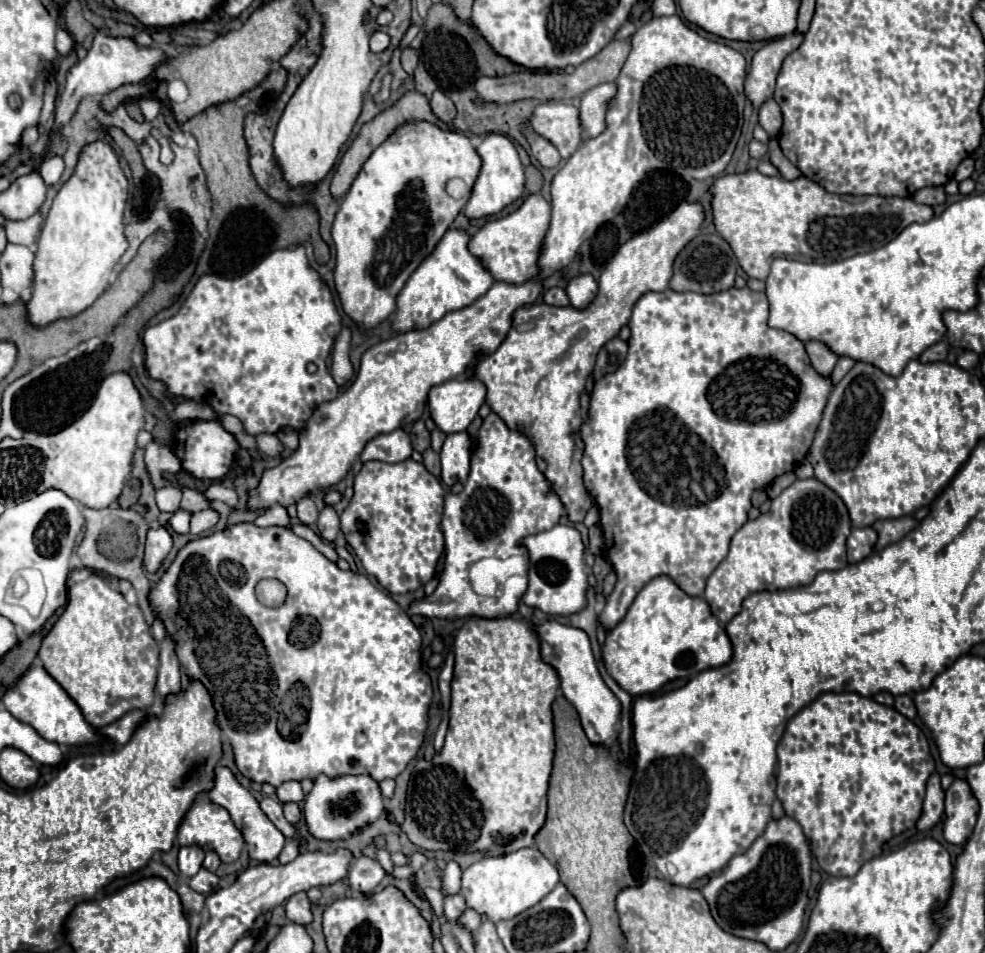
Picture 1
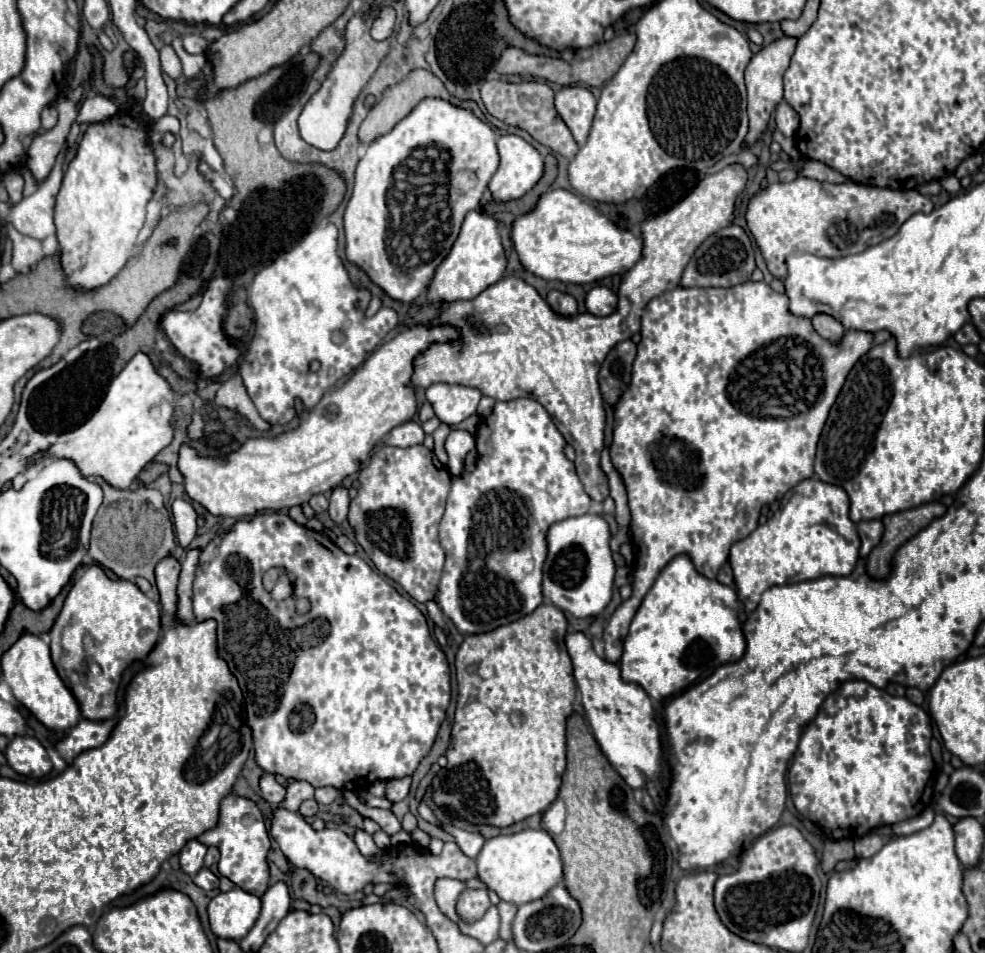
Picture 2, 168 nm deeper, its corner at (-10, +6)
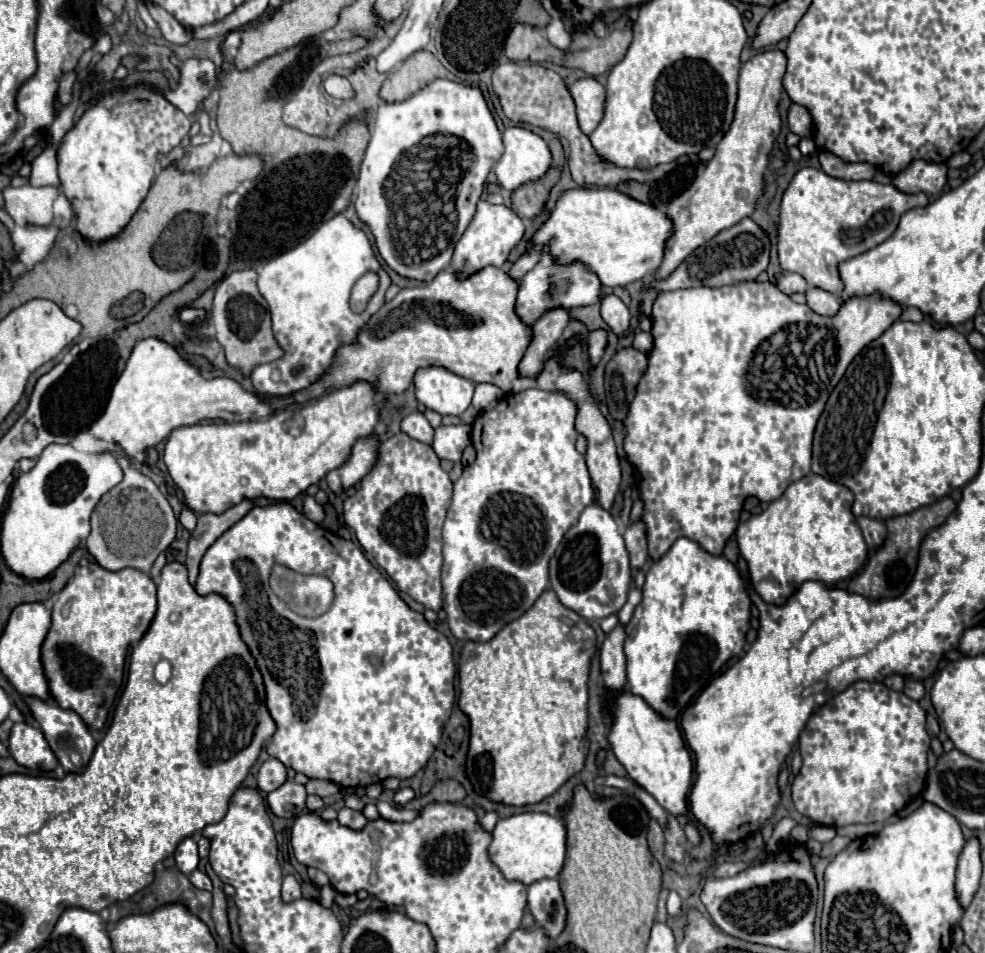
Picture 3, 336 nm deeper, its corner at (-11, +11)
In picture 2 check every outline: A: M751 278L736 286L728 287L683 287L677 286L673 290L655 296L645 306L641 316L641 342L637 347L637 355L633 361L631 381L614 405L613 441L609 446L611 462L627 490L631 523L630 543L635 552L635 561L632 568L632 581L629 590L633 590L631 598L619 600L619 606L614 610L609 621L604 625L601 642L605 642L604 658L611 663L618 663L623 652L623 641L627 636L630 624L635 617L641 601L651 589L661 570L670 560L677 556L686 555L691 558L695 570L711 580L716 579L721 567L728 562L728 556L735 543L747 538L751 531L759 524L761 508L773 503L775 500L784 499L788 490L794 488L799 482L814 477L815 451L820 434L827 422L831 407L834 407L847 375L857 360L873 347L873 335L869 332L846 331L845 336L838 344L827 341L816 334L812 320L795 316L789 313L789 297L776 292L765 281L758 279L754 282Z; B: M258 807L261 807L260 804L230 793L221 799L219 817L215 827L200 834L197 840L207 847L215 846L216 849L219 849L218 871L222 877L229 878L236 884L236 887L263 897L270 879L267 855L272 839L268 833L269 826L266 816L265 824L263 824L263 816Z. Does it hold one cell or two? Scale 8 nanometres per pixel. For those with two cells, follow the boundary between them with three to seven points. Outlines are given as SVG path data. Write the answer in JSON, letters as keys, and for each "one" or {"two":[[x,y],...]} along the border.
{"A":"one","B":"one"}

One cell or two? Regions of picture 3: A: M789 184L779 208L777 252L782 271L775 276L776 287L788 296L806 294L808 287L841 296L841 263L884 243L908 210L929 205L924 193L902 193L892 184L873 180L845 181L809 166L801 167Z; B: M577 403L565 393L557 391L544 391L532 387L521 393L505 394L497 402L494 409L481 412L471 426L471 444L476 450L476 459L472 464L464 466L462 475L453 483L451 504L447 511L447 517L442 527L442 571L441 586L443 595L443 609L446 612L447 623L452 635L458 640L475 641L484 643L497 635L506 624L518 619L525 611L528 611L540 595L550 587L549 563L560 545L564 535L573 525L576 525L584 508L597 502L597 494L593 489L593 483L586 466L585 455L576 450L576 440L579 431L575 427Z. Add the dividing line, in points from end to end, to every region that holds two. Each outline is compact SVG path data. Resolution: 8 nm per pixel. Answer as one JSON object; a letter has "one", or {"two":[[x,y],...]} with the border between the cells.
{"A":{"two":[[782,270],[797,272],[808,286]]},"B":"one"}

